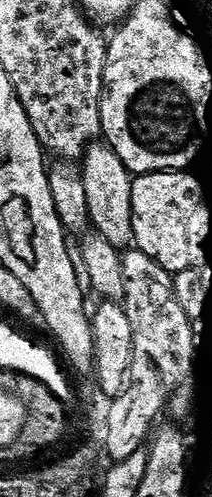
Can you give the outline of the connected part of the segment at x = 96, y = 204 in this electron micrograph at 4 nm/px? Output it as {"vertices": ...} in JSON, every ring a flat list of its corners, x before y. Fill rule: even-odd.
{"vertices":[[104,139,88,145,82,160,82,180,87,196,90,225,99,230,100,237,110,241,116,248,130,245,133,242,133,217,130,208,133,191,132,175,115,155]]}

